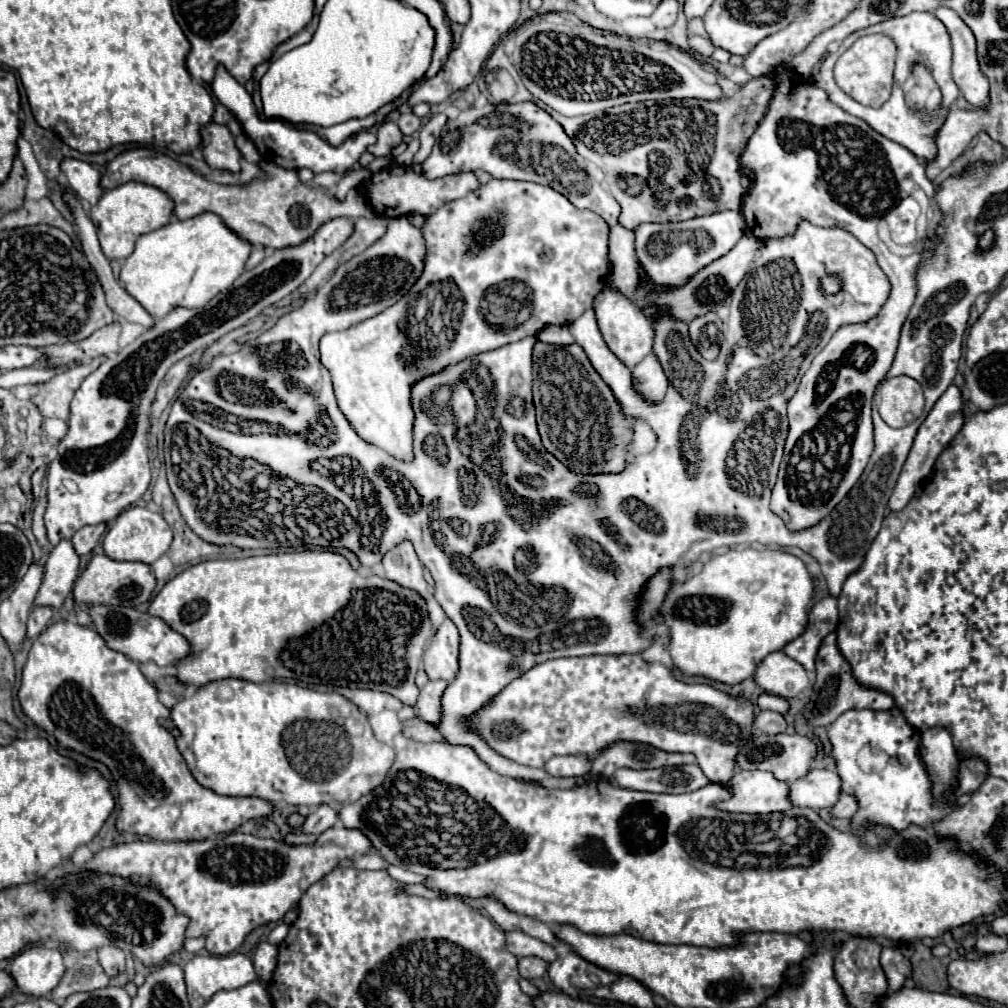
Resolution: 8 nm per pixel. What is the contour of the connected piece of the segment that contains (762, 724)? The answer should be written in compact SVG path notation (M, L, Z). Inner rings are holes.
M761 711L755 717L755 725L753 725L759 733L767 733L767 735L777 735L777 733L785 733L787 729L787 721L781 713L775 711Z

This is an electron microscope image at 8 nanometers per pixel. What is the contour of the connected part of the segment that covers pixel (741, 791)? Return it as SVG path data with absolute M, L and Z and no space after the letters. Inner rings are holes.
M737 771L729 781L729 789L733 793L733 799L717 803L715 807L731 813L773 813L793 807L789 801L789 783L775 779L771 771Z

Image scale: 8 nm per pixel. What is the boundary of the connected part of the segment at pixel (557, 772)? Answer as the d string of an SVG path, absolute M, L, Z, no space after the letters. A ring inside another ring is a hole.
M563 755L553 757L545 765L545 771L553 777L581 777L591 771L591 761L587 755Z

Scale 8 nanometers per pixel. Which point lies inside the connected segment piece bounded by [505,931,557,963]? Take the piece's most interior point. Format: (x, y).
(521, 945)

